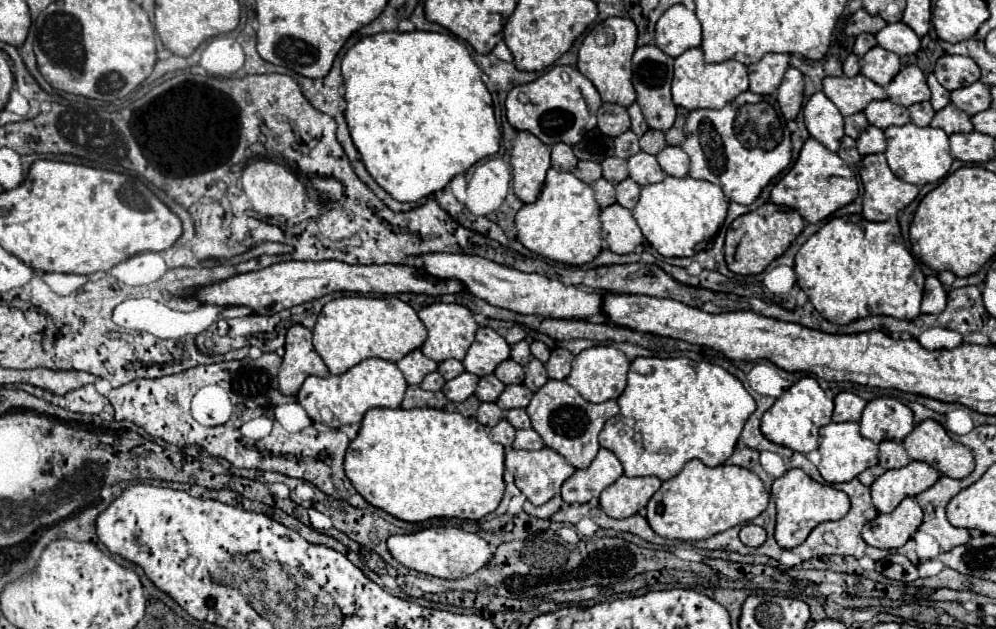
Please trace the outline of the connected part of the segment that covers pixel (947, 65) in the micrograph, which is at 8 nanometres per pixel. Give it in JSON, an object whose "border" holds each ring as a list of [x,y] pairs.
{"border":[[[942,55],[936,63],[934,75],[938,79],[938,83],[948,89],[960,89],[966,85],[972,85],[980,79],[980,69],[978,65],[964,55]]]}

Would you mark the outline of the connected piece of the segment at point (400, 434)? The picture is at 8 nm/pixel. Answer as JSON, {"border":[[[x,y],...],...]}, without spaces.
{"border":[[[370,409],[366,411],[364,419],[362,419],[362,425],[360,425],[360,431],[356,435],[354,441],[350,441],[348,449],[346,449],[346,457],[344,457],[344,471],[350,479],[350,483],[354,485],[354,489],[374,507],[390,513],[392,517],[396,519],[402,519],[402,521],[408,521],[408,523],[418,523],[418,521],[426,521],[432,518],[452,518],[456,519],[482,519],[482,517],[492,513],[502,495],[504,495],[504,479],[502,479],[502,473],[504,473],[504,447],[494,443],[488,429],[484,425],[478,425],[478,421],[474,417],[464,417],[460,413],[448,413],[444,409]]]}

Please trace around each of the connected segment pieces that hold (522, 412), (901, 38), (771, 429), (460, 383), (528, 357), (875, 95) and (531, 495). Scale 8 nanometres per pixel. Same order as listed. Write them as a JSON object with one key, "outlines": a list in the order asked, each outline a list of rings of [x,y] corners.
{"outlines":[[[[510,409],[506,413],[506,421],[514,429],[530,429],[530,417],[526,415],[526,409]]],[[[902,21],[888,23],[876,35],[876,41],[882,49],[888,49],[896,55],[910,55],[910,53],[916,53],[920,47],[920,37]]],[[[802,377],[792,387],[788,387],[786,393],[778,397],[776,403],[762,415],[760,429],[762,429],[762,435],[772,443],[784,445],[798,453],[808,453],[818,447],[818,429],[830,423],[832,409],[834,409],[834,403],[832,399],[826,397],[818,381],[814,377]]],[[[462,373],[462,375],[454,377],[454,379],[450,379],[450,381],[442,387],[442,393],[444,393],[450,401],[460,403],[460,401],[466,401],[466,399],[474,393],[476,385],[478,385],[478,377],[476,377],[476,375],[472,375],[472,373]]],[[[518,341],[516,345],[512,345],[512,359],[518,361],[522,367],[526,367],[532,361],[532,353],[530,353],[528,341]]],[[[864,75],[826,77],[822,81],[824,95],[840,109],[842,115],[854,115],[866,109],[870,101],[886,99],[886,91]]],[[[544,447],[540,451],[522,451],[522,449],[510,449],[506,453],[506,469],[514,475],[514,483],[516,487],[528,497],[528,501],[532,505],[542,505],[548,499],[552,499],[554,495],[560,493],[562,483],[576,471],[562,455],[558,455],[556,451]]]]}

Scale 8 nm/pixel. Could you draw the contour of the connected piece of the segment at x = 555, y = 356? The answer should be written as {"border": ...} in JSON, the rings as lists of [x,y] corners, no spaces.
{"border":[[[564,347],[554,349],[546,363],[548,377],[550,379],[566,379],[570,373],[570,367],[572,367],[572,359],[574,359],[574,355],[568,349],[564,349]]]}

